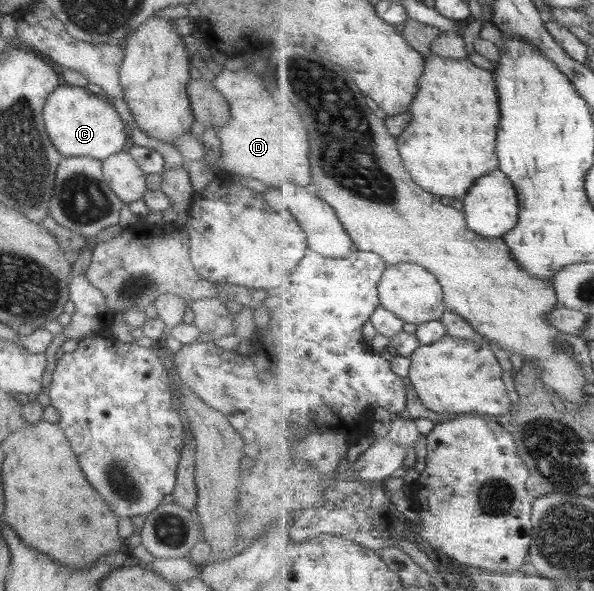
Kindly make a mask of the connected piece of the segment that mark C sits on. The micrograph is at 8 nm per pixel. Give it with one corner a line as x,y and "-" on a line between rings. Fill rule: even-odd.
59,84
45,103
43,118
47,133
62,156
85,156
103,161
127,145
125,124
114,104
103,94
95,95
86,87

